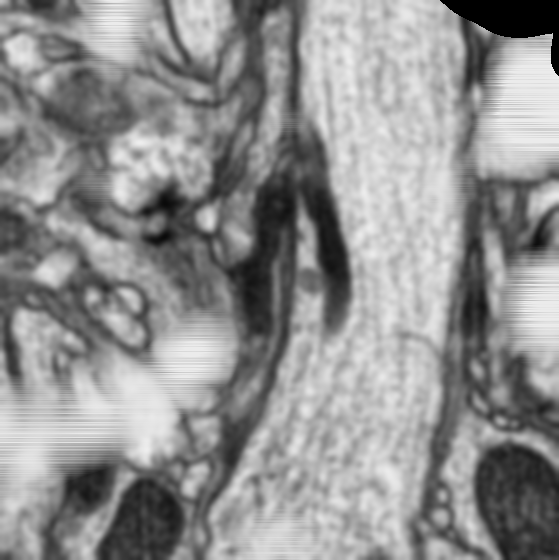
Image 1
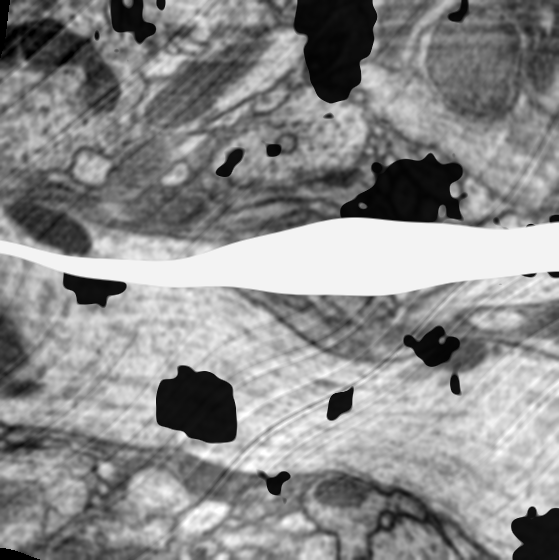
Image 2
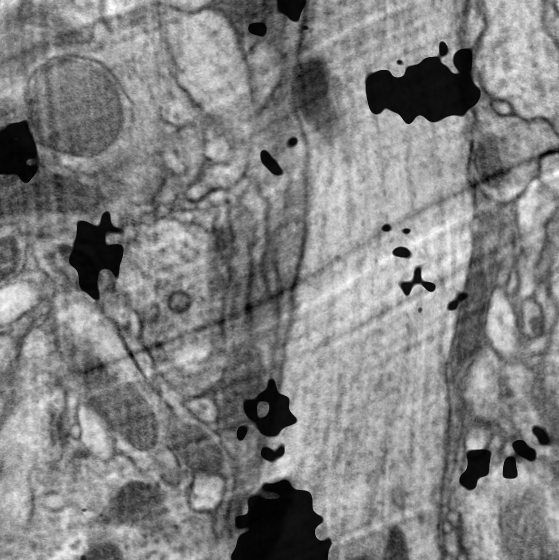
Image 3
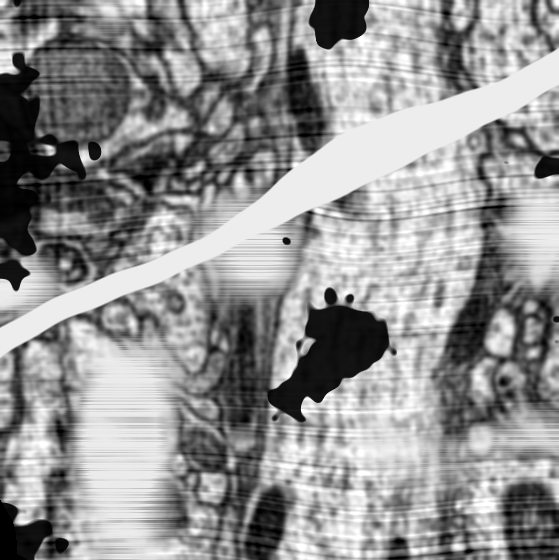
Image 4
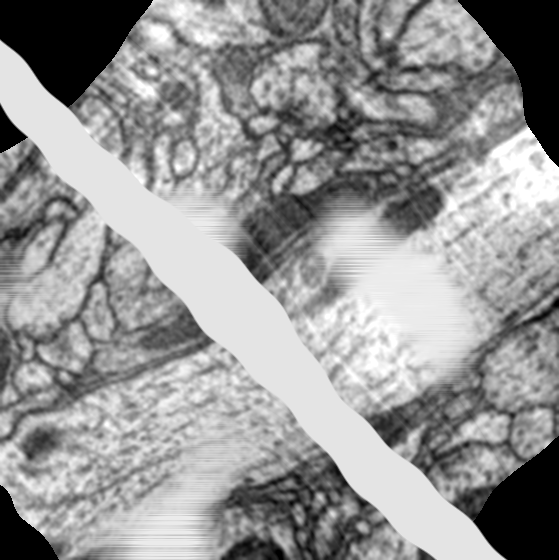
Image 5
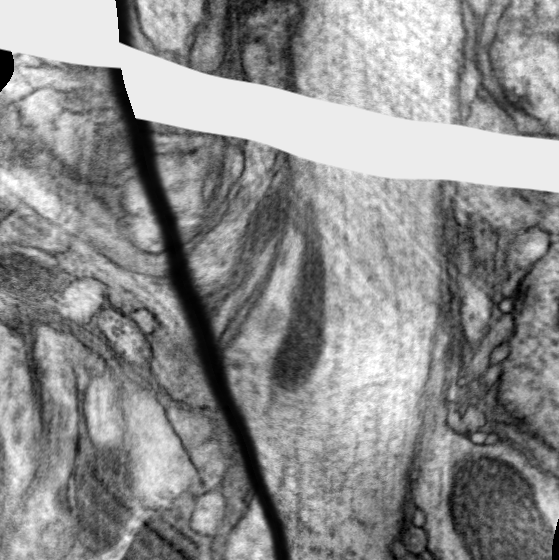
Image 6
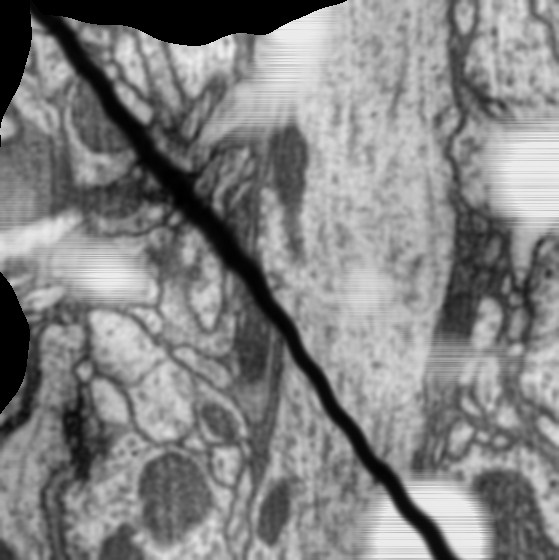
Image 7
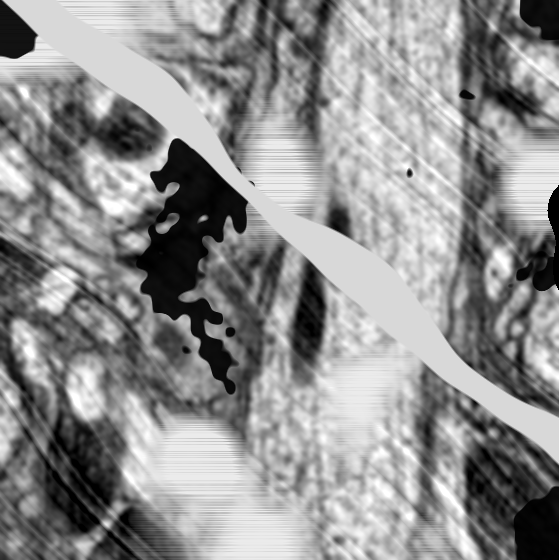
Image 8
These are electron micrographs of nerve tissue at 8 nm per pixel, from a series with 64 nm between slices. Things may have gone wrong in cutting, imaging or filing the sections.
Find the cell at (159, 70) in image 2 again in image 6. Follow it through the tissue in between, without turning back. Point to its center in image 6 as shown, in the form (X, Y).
(100, 399)

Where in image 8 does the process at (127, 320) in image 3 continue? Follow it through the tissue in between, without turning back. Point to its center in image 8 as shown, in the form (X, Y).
(127, 305)

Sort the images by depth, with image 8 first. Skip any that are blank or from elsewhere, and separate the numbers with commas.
8, 6, 1, 5, 7, 4, 3, 2

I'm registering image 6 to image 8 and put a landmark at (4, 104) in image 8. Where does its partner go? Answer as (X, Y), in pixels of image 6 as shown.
(39, 136)

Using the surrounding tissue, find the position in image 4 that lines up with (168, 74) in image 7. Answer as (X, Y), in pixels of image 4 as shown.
(183, 39)

